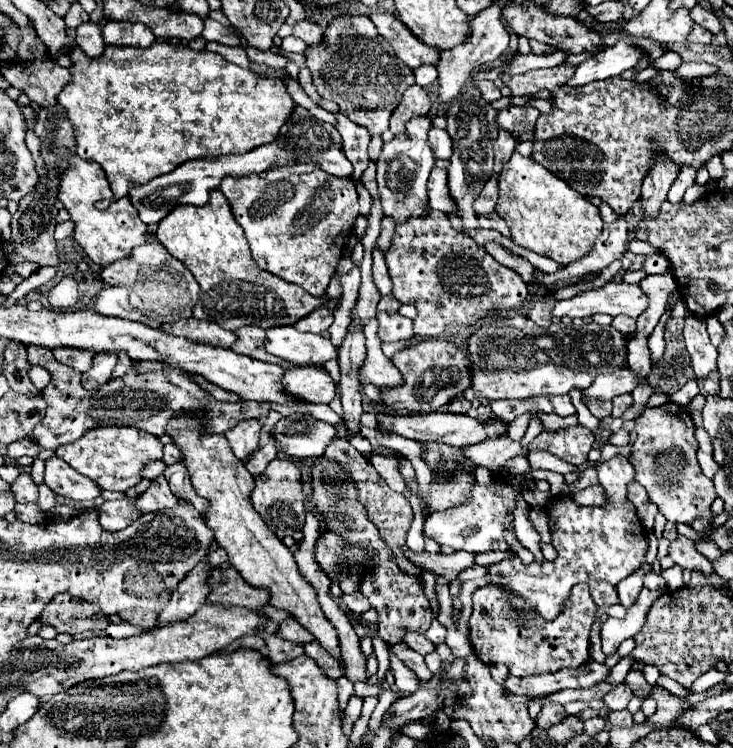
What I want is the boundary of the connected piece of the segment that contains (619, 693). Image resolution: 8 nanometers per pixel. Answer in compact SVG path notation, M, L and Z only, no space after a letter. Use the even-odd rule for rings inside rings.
M618 686L606 696L606 702L612 710L624 710L628 706L630 698L632 698L632 690L628 686Z

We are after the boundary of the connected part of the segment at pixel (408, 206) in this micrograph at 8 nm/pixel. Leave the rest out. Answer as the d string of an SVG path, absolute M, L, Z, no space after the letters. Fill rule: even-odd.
M414 118L408 122L406 130L398 136L394 136L392 142L384 144L380 160L378 160L378 192L382 198L382 210L386 216L392 216L398 222L404 222L404 218L410 216L422 216L424 208L428 206L426 196L426 180L430 170L434 168L434 152L428 144L428 130L430 130L430 118ZM392 160L400 160L402 164L392 164Z

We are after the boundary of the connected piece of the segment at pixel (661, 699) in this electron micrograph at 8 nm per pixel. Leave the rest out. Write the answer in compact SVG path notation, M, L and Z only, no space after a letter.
M654 684L652 686L652 698L658 702L658 710L654 712L654 716L648 716L644 724L654 726L654 728L670 728L674 726L674 722L692 708L692 704L672 692L668 692L666 688Z

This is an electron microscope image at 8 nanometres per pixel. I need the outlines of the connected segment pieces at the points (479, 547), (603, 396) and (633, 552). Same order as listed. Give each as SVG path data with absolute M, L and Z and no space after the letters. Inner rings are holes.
M494 476L492 486L472 482L466 504L452 506L442 512L432 512L424 524L424 532L438 544L446 544L454 550L466 550L476 554L488 550L510 550L508 542L504 540L504 532L514 526L512 522L514 522L516 498L518 490L500 476Z
M628 368L616 374L600 374L590 388L582 391L582 395L596 400L612 400L618 394L632 392L636 384L638 384L638 376Z
M614 456L608 462L600 462L596 470L600 484L608 492L608 502L604 506L578 506L570 496L552 498L556 500L554 506L552 500L546 504L548 514L554 514L556 518L552 528L552 546L556 548L558 558L554 562L532 562L530 566L522 566L520 558L514 558L490 566L490 574L496 580L494 584L520 594L528 604L536 606L544 618L556 618L574 584L594 578L616 586L646 562L646 530L640 524L636 508L626 498L626 484L634 480L634 468L630 460L624 456ZM498 574L502 574L502 578L498 578Z

